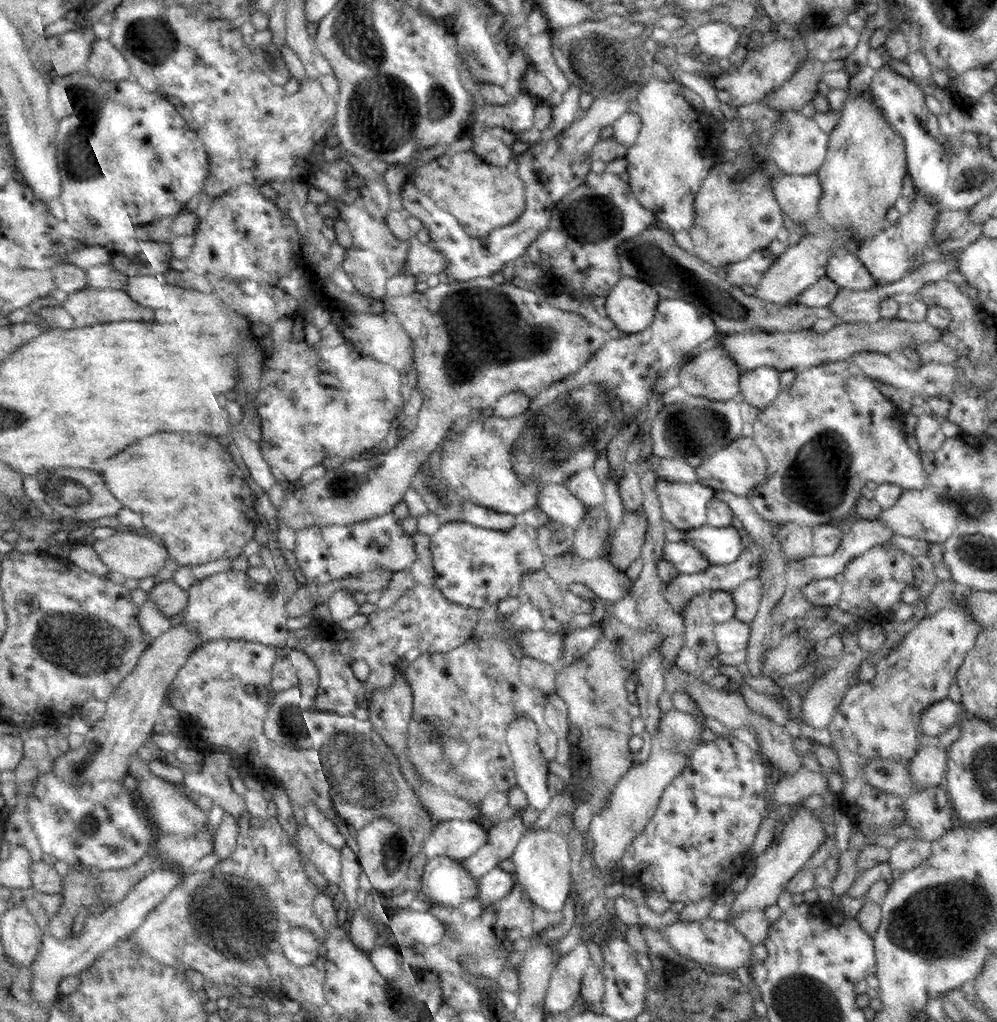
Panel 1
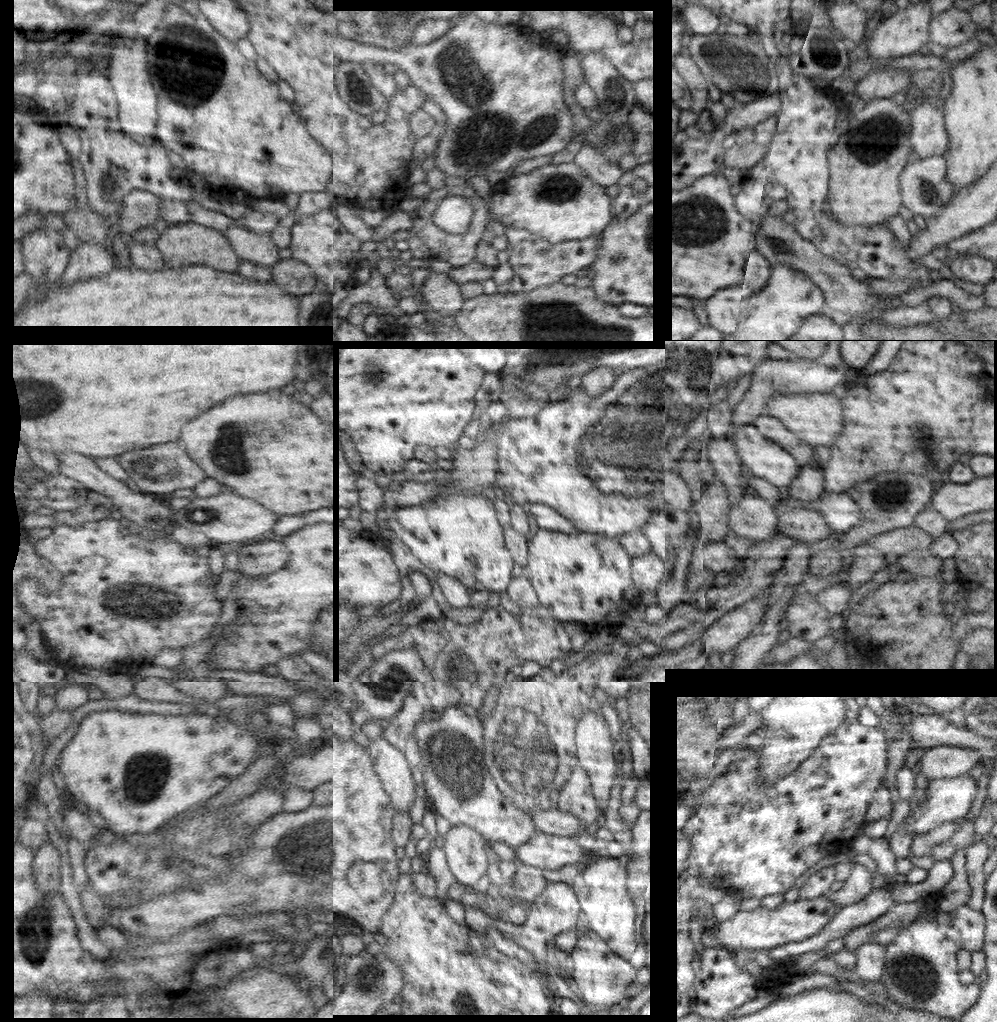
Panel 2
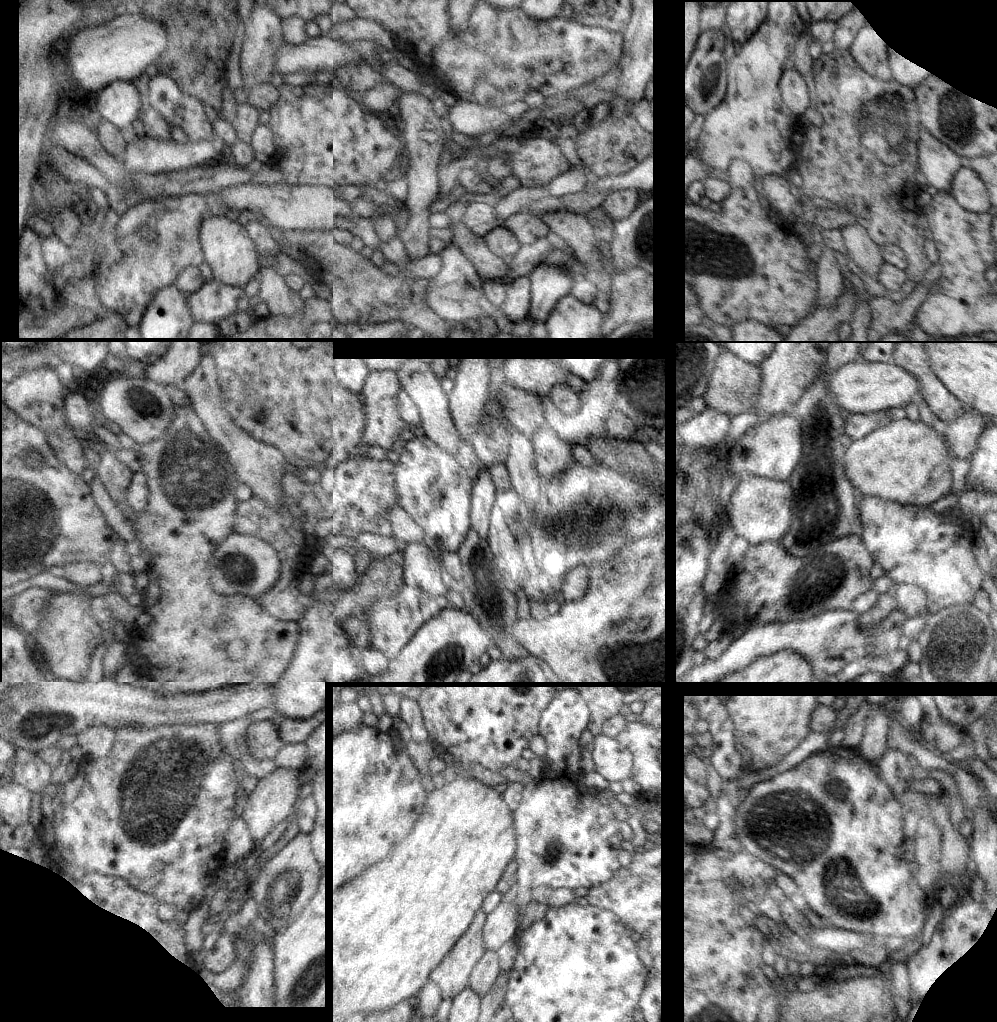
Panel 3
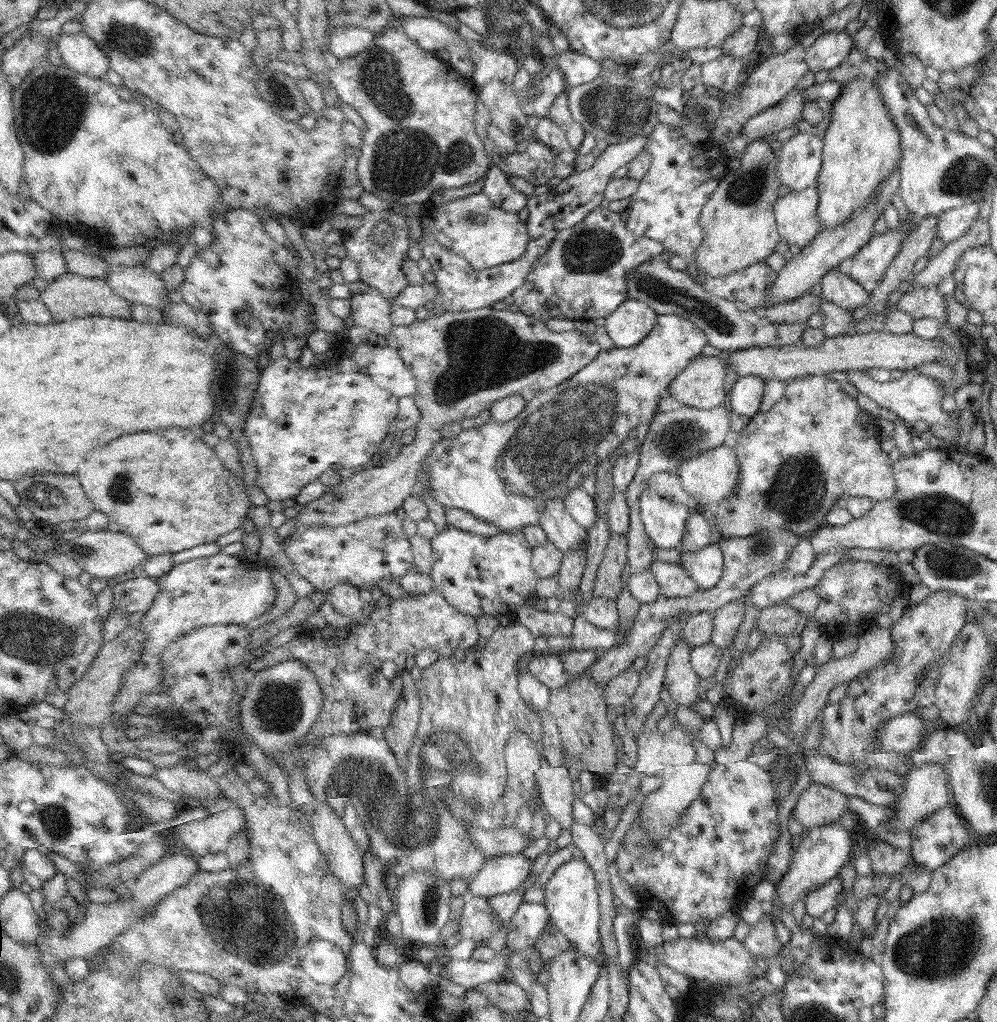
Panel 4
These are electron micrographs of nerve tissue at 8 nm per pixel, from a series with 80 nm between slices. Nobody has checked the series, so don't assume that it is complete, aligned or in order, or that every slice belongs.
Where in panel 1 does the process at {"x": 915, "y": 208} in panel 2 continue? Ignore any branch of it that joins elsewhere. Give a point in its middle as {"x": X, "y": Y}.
{"x": 798, "y": 197}

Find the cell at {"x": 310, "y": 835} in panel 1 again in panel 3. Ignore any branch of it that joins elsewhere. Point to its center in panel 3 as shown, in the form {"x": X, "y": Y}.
{"x": 115, "y": 477}

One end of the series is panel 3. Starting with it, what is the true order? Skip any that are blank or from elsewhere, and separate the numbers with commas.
3, 1, 4, 2

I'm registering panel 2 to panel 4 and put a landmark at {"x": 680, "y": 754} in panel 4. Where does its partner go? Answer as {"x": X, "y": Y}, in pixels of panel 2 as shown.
{"x": 819, "y": 714}

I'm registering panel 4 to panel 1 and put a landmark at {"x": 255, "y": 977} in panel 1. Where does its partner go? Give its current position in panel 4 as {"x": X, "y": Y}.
{"x": 274, "y": 989}

